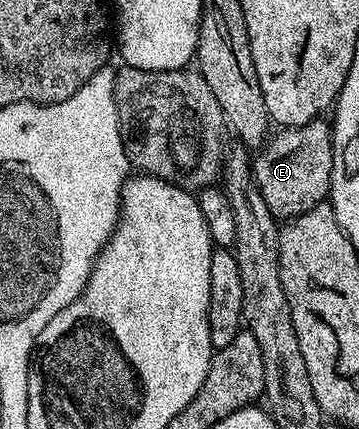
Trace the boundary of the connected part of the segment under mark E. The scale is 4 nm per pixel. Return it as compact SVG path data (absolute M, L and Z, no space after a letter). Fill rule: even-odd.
M319 117L308 125L279 130L279 135L275 134L255 154L259 154L255 159L253 156L254 180L260 189L260 197L264 197L264 205L268 205L279 221L289 221L327 202L332 181L334 141L331 124L324 120Z

